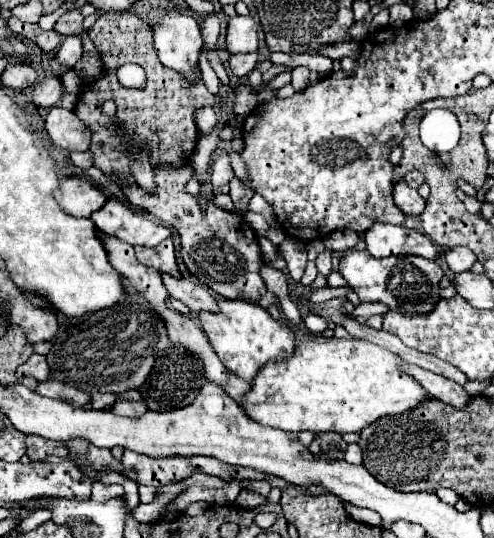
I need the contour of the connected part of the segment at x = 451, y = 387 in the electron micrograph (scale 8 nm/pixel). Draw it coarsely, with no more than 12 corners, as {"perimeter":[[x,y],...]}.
{"perimeter":[[402,365],[432,397],[464,407],[462,385],[416,365]]}

